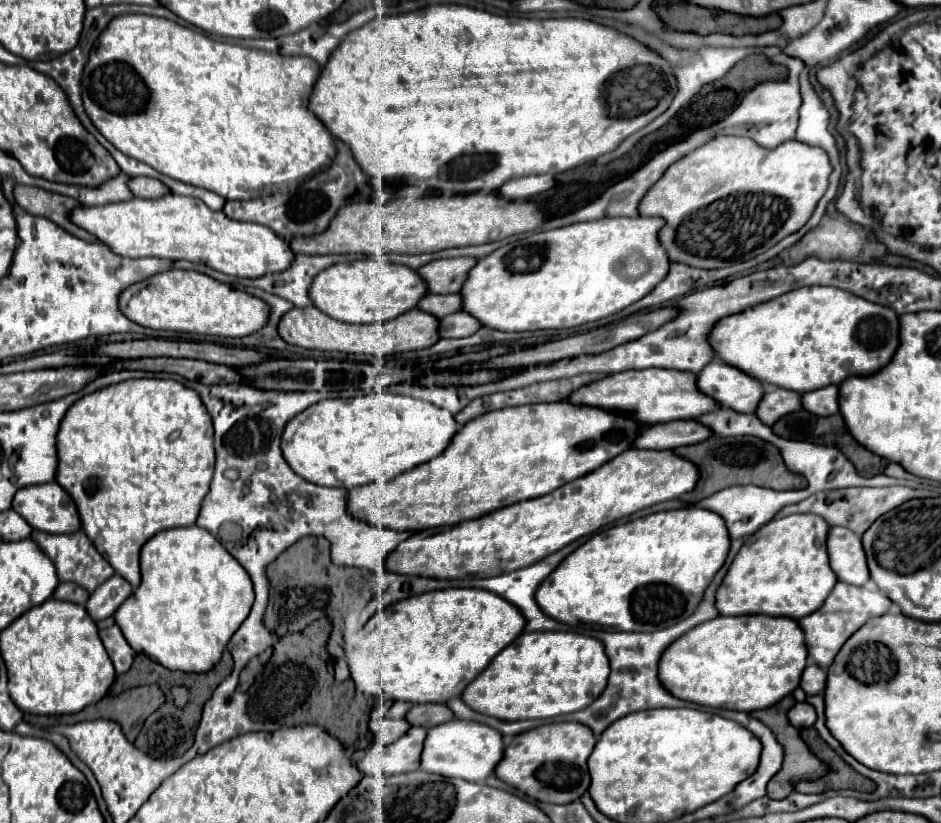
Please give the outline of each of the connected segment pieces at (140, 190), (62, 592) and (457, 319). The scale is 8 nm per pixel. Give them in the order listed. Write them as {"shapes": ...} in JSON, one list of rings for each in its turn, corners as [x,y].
{"shapes":[[[[131,177],[127,185],[135,197],[143,197],[143,199],[145,197],[157,199],[157,197],[163,197],[165,193],[169,193],[169,189],[161,181],[151,179],[151,177]]],[[[59,583],[55,593],[55,599],[59,601],[69,601],[69,603],[77,603],[77,605],[85,605],[85,601],[89,599],[89,593],[83,587],[77,587],[75,583]]],[[[457,311],[453,315],[447,315],[439,319],[439,335],[445,339],[457,339],[457,337],[467,337],[475,333],[481,327],[481,323],[467,315],[465,311]]]]}

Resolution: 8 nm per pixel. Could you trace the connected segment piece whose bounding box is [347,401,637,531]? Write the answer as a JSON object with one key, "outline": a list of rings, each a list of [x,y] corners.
{"outline":[[[567,401],[539,403],[533,407],[505,407],[501,411],[491,411],[467,421],[457,431],[457,435],[453,435],[445,451],[429,463],[405,471],[389,481],[377,481],[349,489],[347,511],[359,521],[393,531],[423,531],[441,525],[455,525],[461,521],[483,517],[485,513],[519,501],[547,495],[563,483],[579,479],[585,473],[601,467],[605,461],[627,451],[635,437],[637,423],[633,419],[605,413],[597,407],[573,405]]]}

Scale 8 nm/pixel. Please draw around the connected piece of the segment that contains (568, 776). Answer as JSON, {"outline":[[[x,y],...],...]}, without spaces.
{"outline":[[[549,723],[513,737],[505,747],[503,759],[495,767],[495,775],[529,795],[545,803],[573,803],[589,789],[587,757],[595,747],[595,737],[589,727],[581,723]]]}

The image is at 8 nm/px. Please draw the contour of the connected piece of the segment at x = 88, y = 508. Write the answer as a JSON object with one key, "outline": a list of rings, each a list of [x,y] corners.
{"outline":[[[127,379],[127,381],[121,381],[117,385],[109,385],[105,389],[99,389],[91,395],[83,395],[79,401],[73,403],[73,407],[67,409],[65,417],[61,419],[61,427],[57,431],[57,459],[59,459],[59,463],[57,463],[55,481],[75,501],[85,535],[93,541],[97,551],[101,551],[101,555],[105,555],[105,559],[109,559],[113,569],[123,579],[127,579],[133,589],[137,589],[139,581],[141,581],[141,573],[139,573],[139,551],[141,551],[141,547],[159,531],[193,525],[197,515],[199,515],[201,501],[207,495],[209,483],[211,483],[211,477],[213,477],[213,463],[215,463],[213,423],[211,423],[211,417],[209,417],[205,405],[201,403],[199,395],[193,389],[181,385],[179,381],[173,381],[173,379]]]}

